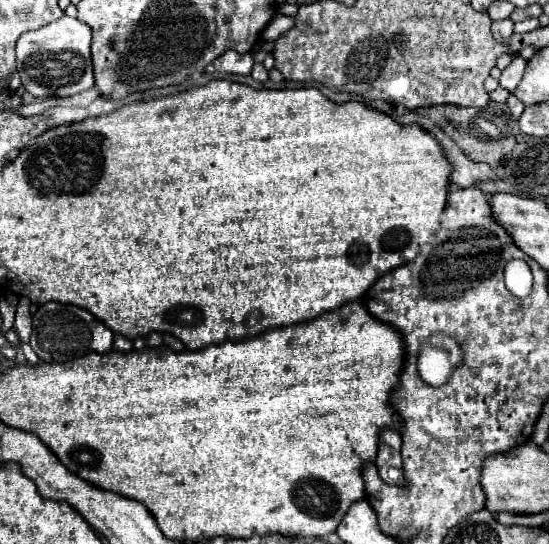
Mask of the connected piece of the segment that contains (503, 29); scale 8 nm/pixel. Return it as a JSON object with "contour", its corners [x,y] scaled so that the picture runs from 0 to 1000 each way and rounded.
{"contour":[[[923,33],[923,37],[905,37],[905,40],[898,40],[894,59],[898,59],[898,66],[902,66],[909,77],[920,77],[920,74],[927,74],[931,63],[934,63],[934,40],[931,40],[927,33]]]}

